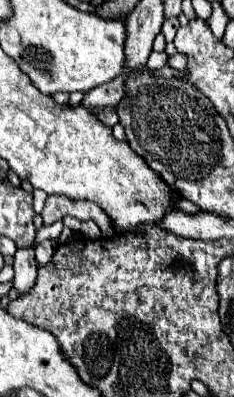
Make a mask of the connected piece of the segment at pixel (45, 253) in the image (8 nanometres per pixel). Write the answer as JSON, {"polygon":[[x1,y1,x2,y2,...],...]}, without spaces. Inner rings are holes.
{"polygon":[[44,240,44,242,36,248,36,260,40,262,40,266,44,266,44,264,52,258,52,254,54,254,56,246,58,246,58,242,56,242,56,240]]}

